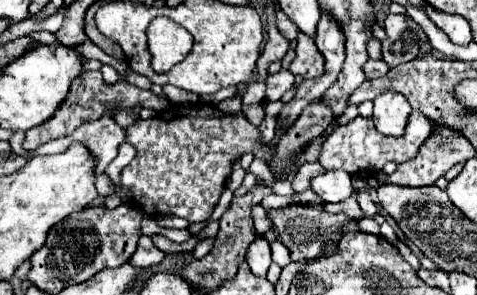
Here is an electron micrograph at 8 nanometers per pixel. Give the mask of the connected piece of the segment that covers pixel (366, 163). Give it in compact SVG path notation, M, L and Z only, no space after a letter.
M414 110L408 118L408 126L404 130L402 136L382 136L374 124L370 122L370 118L362 118L356 116L350 124L340 126L338 130L332 130L326 140L322 142L322 150L318 156L318 162L326 168L326 170L336 170L342 168L348 174L368 174L374 176L378 172L382 172L382 166L386 162L408 162L418 154L418 148L426 142L426 138L432 134L434 130L434 122L428 120L422 112Z

